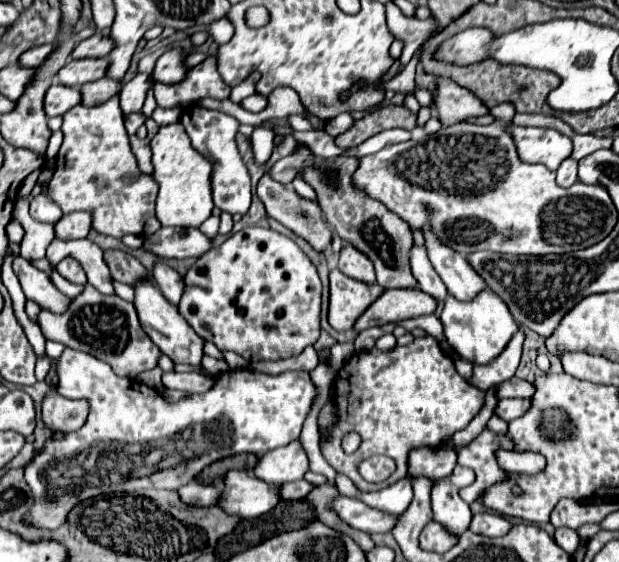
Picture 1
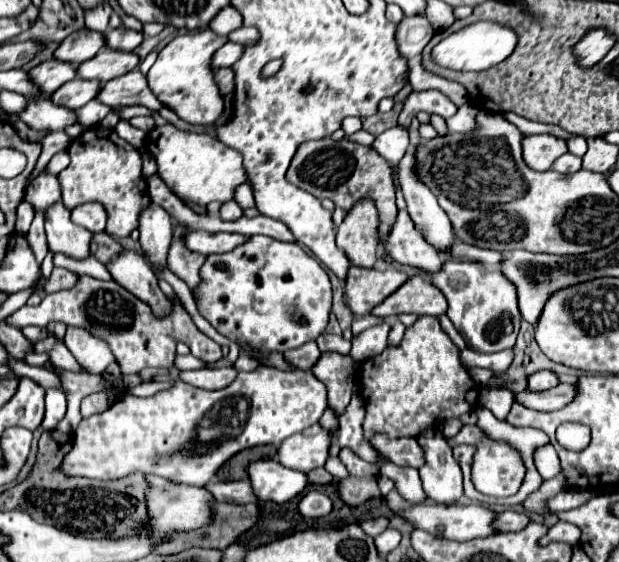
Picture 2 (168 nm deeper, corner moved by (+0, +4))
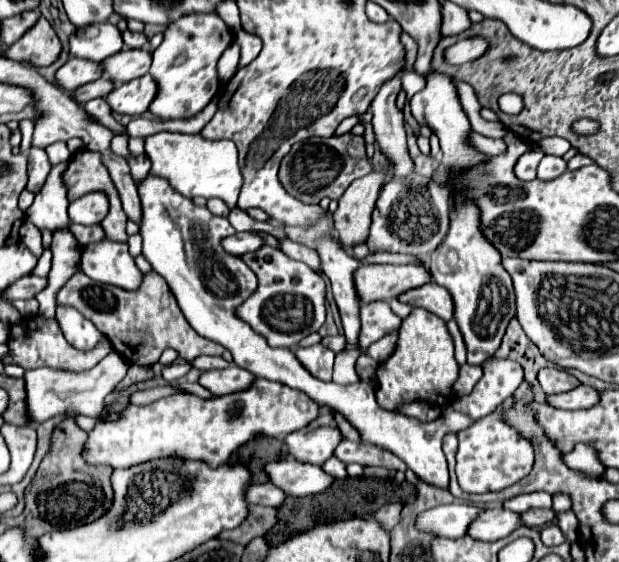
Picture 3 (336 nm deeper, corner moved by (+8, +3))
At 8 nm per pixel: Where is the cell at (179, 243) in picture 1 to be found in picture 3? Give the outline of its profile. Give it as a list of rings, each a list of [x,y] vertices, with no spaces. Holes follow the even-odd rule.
[[[236,233],[232,237],[226,237],[222,247],[232,255],[244,255],[248,251],[258,251],[264,245],[264,239],[254,233]]]

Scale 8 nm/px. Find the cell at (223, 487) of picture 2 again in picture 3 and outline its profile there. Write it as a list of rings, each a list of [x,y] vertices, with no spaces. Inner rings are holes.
[[[264,483],[264,485],[250,485],[246,491],[246,499],[252,505],[270,505],[270,507],[280,507],[284,503],[288,495],[272,485],[272,483]]]

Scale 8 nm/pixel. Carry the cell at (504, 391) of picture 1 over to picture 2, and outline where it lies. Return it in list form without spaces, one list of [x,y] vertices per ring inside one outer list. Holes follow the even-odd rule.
[[[540,370],[540,372],[536,372],[536,374],[530,376],[526,390],[540,392],[540,390],[548,390],[548,388],[552,388],[556,384],[558,384],[558,378],[554,376],[552,370]]]

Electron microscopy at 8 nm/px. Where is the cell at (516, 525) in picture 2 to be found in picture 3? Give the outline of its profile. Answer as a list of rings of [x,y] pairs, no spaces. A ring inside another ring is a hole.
[[[530,509],[524,513],[524,525],[528,527],[540,527],[546,523],[552,523],[556,519],[554,509]]]

